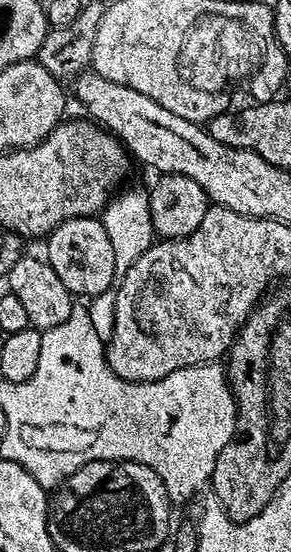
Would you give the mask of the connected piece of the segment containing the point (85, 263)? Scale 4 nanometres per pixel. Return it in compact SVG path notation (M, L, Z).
M99 216L66 219L48 234L46 244L48 265L54 267L58 279L62 279L62 283L66 283L68 290L77 298L91 299L113 288L118 277L114 267L114 247L110 247L106 227Z

